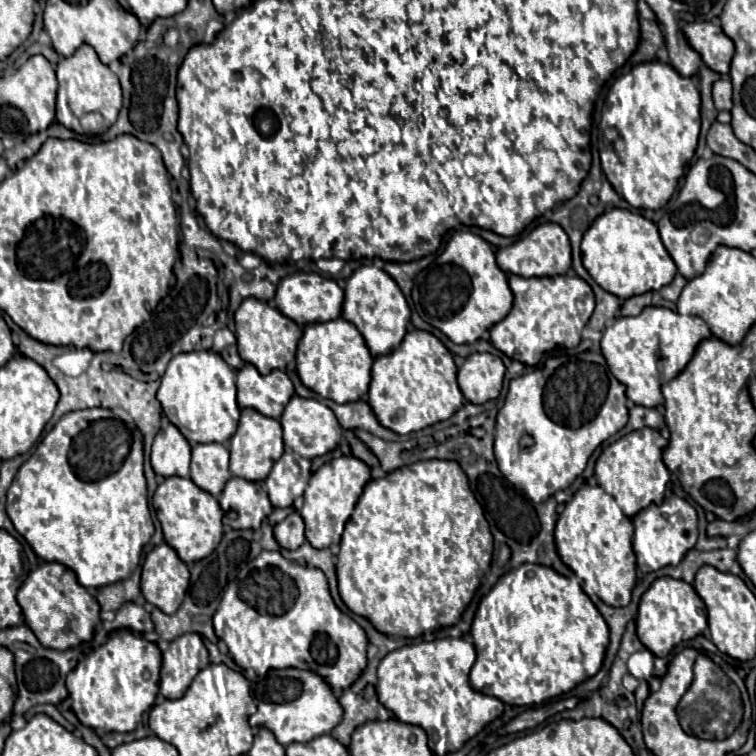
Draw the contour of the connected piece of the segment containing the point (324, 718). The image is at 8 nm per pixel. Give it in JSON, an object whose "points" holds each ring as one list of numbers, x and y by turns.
{"points":[[271,670,253,684,253,698,257,702,257,712,249,718,249,724,269,728,283,746,293,742,309,742,317,736,329,734,343,720,343,706,331,686,311,670]]}

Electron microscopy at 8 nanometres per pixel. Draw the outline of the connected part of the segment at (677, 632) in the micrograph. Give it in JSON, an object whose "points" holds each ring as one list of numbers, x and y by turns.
{"points":[[657,578,641,596,637,612,637,636,641,644,655,656,667,656,679,642,703,634,707,628,707,610,691,584,675,578]]}

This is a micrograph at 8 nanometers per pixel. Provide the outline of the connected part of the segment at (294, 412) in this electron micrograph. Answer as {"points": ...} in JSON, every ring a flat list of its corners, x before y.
{"points":[[293,396,291,402,285,406,283,416,281,416,281,426,283,426,283,440,285,446,291,448,293,452,301,454,303,458,317,458,323,456,331,450,335,450,339,438,341,438,341,426,335,418,335,414,319,400,313,398,301,398,301,396]]}

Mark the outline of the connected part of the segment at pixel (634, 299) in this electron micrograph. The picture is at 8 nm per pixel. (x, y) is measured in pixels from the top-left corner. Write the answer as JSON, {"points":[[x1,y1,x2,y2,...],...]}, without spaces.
{"points":[[645,292,645,294,639,294,639,296,631,296,627,300,623,300,621,304,621,314,623,316,637,316,645,306,651,304,651,294]]}

